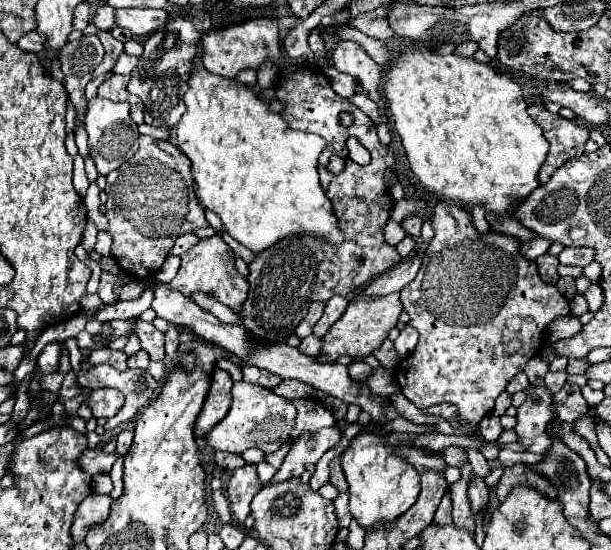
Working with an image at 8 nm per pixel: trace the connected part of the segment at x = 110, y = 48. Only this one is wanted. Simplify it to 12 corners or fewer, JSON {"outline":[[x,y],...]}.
{"outline":[[98,30],[106,54],[96,66],[94,78],[110,72],[124,44],[110,34]]}

